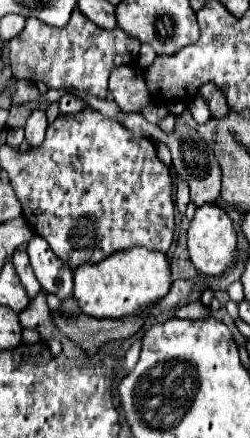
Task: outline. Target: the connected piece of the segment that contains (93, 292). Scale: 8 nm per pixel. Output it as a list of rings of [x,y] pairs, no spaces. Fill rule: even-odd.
[[[128,248],[116,252],[116,256],[108,256],[102,264],[84,264],[76,268],[72,298],[94,318],[124,318],[142,306],[162,300],[170,292],[170,284],[172,272],[166,254],[146,248]]]

